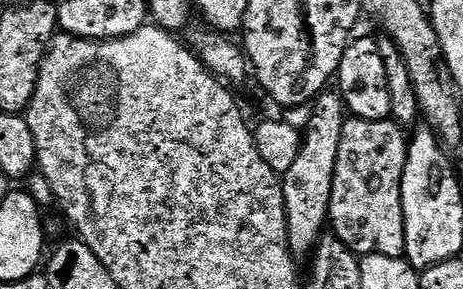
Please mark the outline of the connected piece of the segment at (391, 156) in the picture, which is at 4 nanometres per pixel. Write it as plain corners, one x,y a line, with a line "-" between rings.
351,116
342,129
332,179
329,224
333,236
356,255
375,253
402,257
406,252
402,176
408,137
402,133
405,133
403,126
393,120
369,121
355,116

